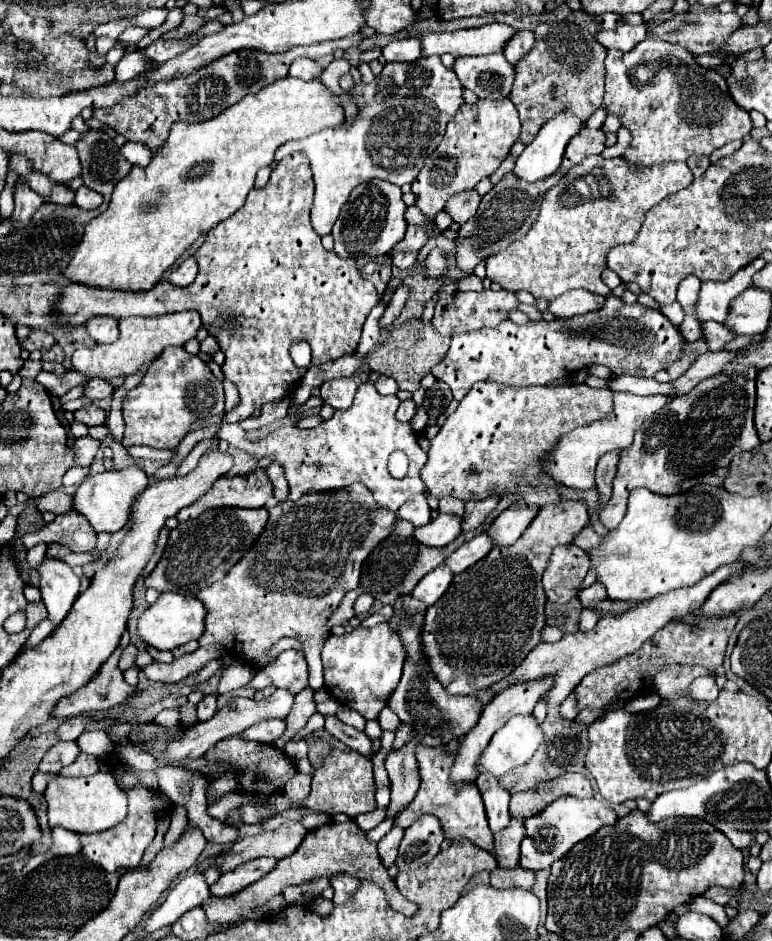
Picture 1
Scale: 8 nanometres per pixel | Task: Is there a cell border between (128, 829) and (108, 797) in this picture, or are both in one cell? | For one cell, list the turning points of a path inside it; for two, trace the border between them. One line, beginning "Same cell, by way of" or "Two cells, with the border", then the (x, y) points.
Two cells, with the border (80, 835), (99, 833), (122, 822), (128, 812), (128, 798), (125, 791)

